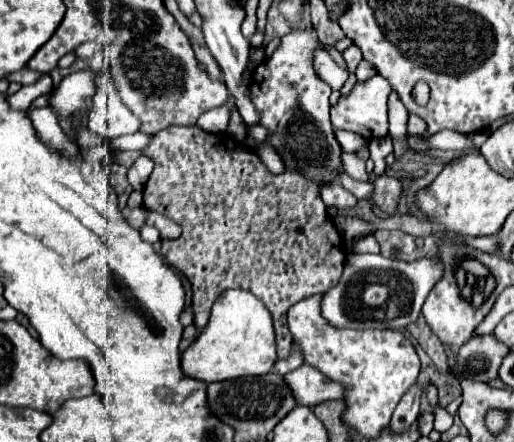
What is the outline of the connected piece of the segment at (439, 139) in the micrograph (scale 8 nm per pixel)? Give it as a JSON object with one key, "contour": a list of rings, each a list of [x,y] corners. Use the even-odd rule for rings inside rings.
{"contour":[[[443,130],[438,132],[428,137],[425,141],[430,148],[441,150],[463,151],[473,147],[467,134],[462,134],[451,130]]]}

